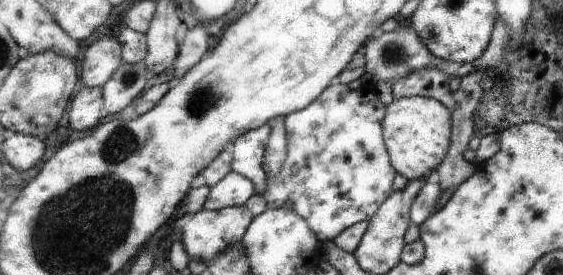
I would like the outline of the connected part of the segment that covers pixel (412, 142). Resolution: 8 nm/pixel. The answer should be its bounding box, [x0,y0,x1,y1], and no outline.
[381,97,449,181]

